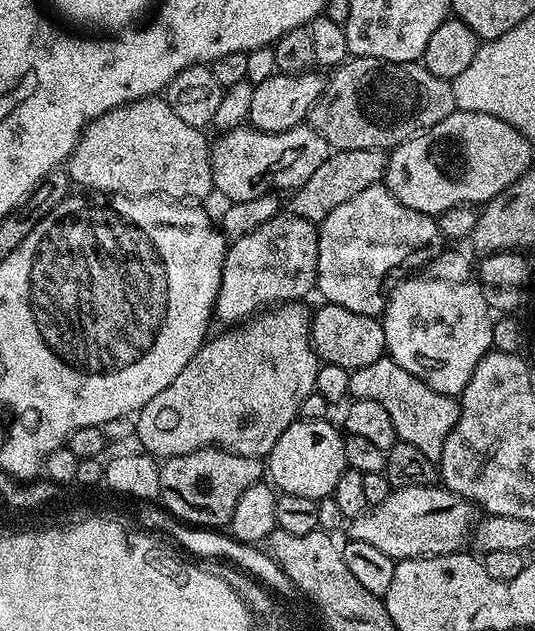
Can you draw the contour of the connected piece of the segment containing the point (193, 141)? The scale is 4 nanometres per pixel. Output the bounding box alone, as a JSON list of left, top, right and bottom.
[66,98,213,202]

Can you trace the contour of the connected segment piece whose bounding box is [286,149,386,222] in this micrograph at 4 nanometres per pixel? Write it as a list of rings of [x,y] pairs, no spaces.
[[[333,151],[326,158],[326,162],[322,162],[322,166],[318,166],[318,170],[314,170],[314,174],[310,174],[310,178],[306,178],[306,182],[302,182],[302,186],[291,193],[292,201],[289,204],[287,201],[287,211],[313,222],[322,221],[326,214],[330,214],[330,210],[334,210],[334,206],[342,206],[342,202],[354,198],[354,194],[362,194],[366,186],[381,183],[384,179],[385,163],[386,156],[383,151]]]

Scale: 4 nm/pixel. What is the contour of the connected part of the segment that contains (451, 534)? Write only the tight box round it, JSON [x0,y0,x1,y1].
[351,484,478,560]

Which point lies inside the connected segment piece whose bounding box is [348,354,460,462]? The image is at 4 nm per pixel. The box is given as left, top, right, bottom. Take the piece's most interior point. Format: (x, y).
(422, 417)

